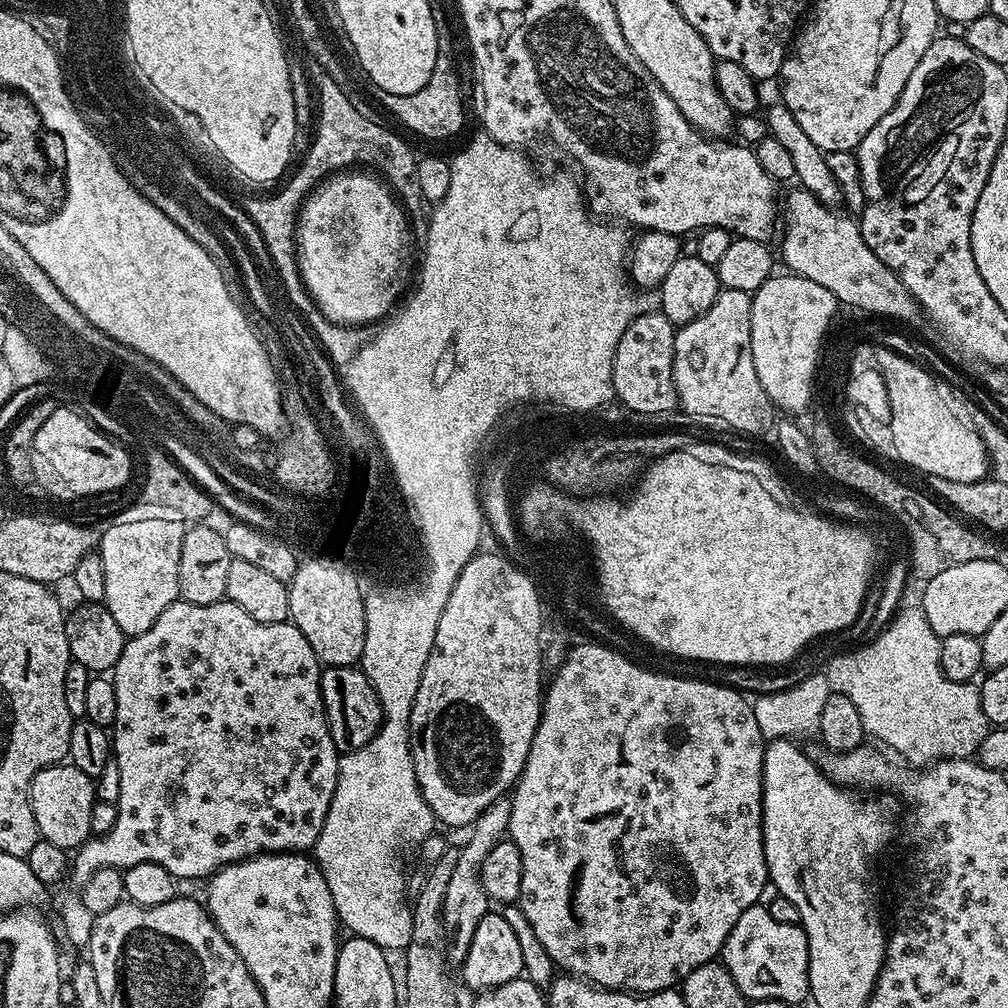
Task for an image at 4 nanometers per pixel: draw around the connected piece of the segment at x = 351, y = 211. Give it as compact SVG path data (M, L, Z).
M344 172L329 177L305 202L301 205L300 215L297 217L297 264L305 288L311 293L313 300L327 319L335 324L359 326L372 323L373 320L383 319L384 315L403 292L412 270L412 242L410 228L401 206L392 198L393 191L381 180L378 181L364 174Z

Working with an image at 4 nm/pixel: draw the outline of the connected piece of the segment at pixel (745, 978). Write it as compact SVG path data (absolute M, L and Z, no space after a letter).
M763 903L751 904L742 918L734 922L734 930L730 930L724 943L722 963L749 1002L784 1000L796 1006L809 999L808 939L804 929L799 924L774 922Z

